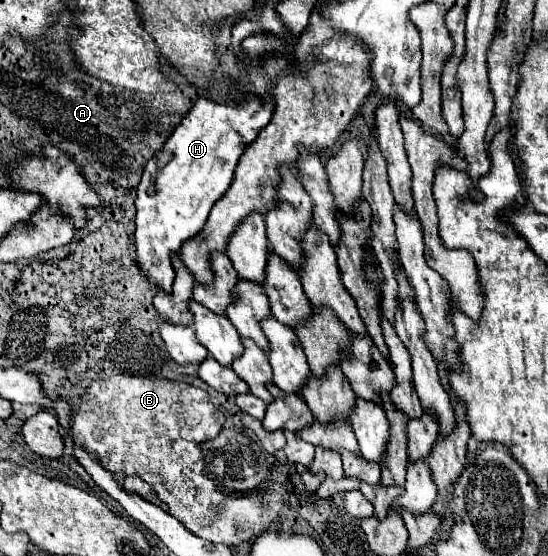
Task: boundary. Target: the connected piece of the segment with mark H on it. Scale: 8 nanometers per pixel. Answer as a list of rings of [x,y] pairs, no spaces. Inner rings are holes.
[[[269,97],[265,103],[249,99],[243,105],[219,105],[199,99],[175,127],[163,149],[147,161],[135,199],[135,245],[139,269],[149,281],[159,285],[159,289],[171,293],[175,281],[173,255],[179,255],[181,245],[189,237],[199,235],[211,207],[229,189],[241,153],[271,119],[271,101]],[[161,153],[173,153],[173,157],[167,165],[157,167]]]

